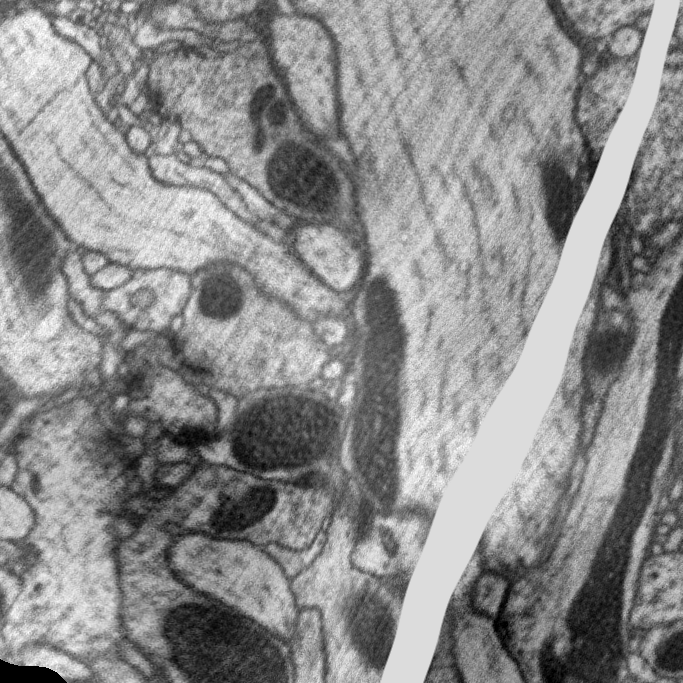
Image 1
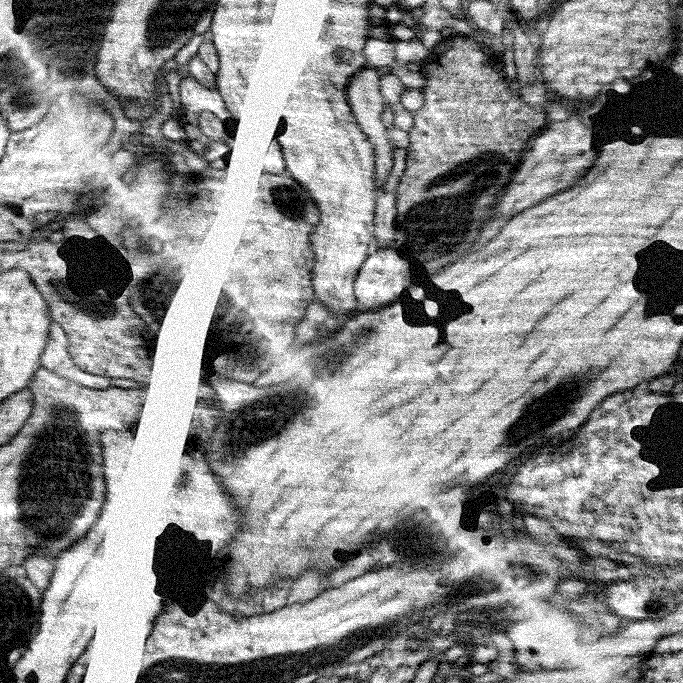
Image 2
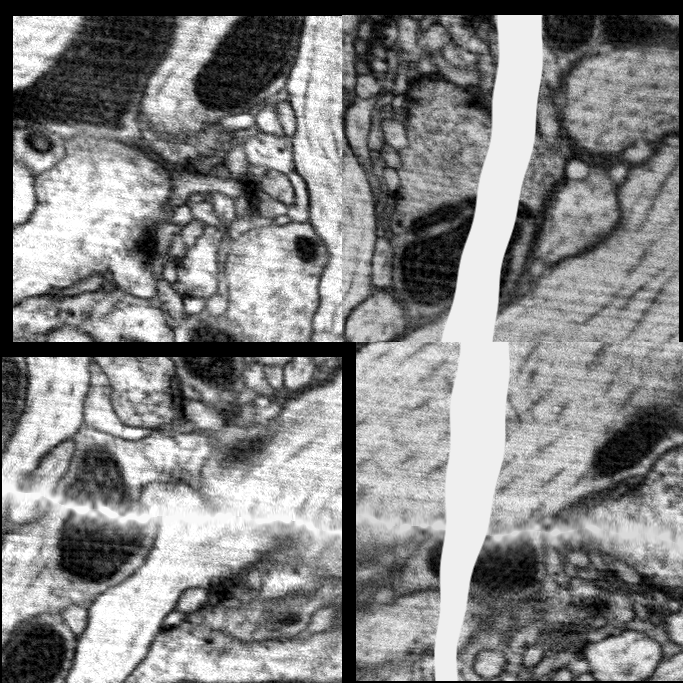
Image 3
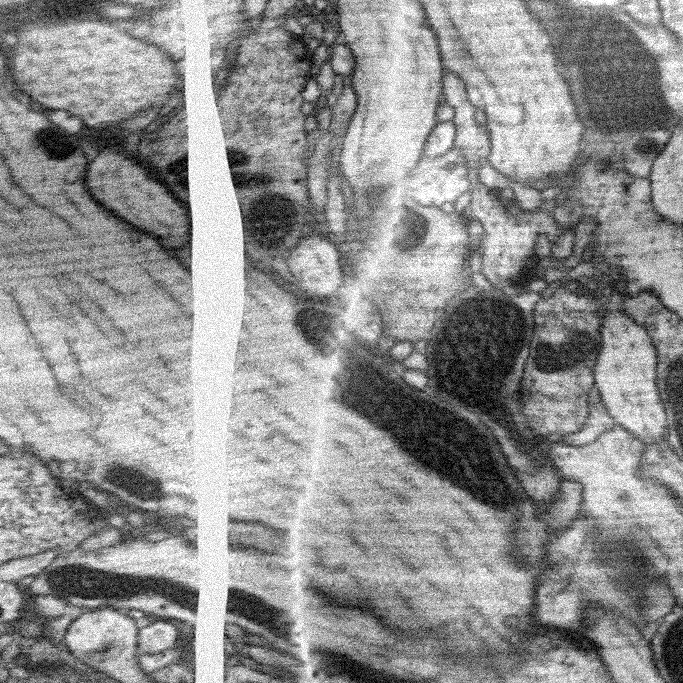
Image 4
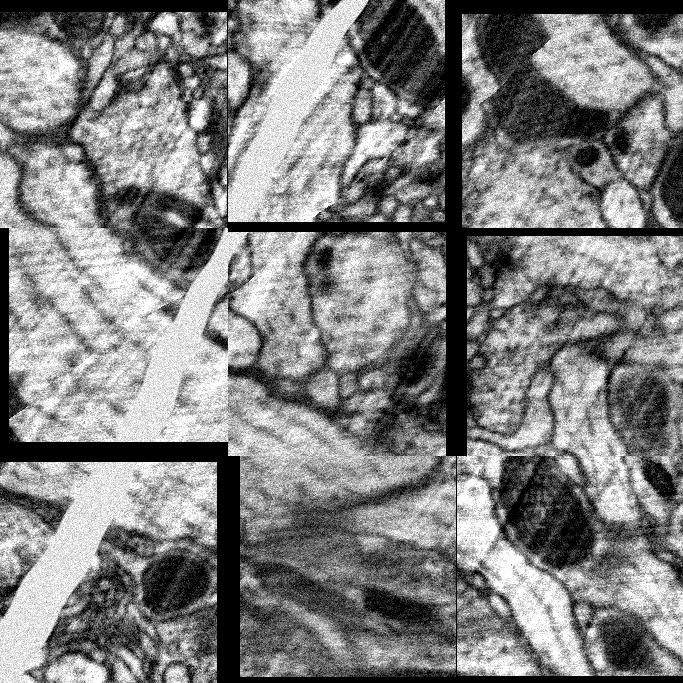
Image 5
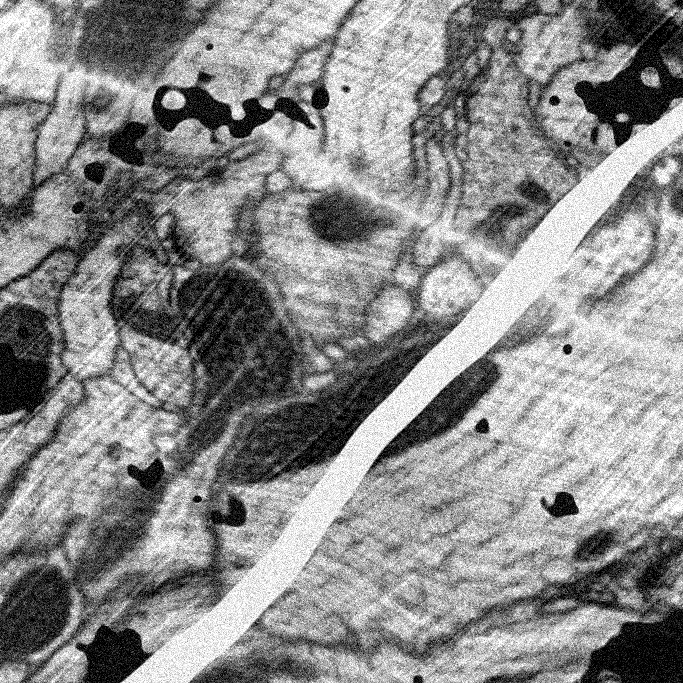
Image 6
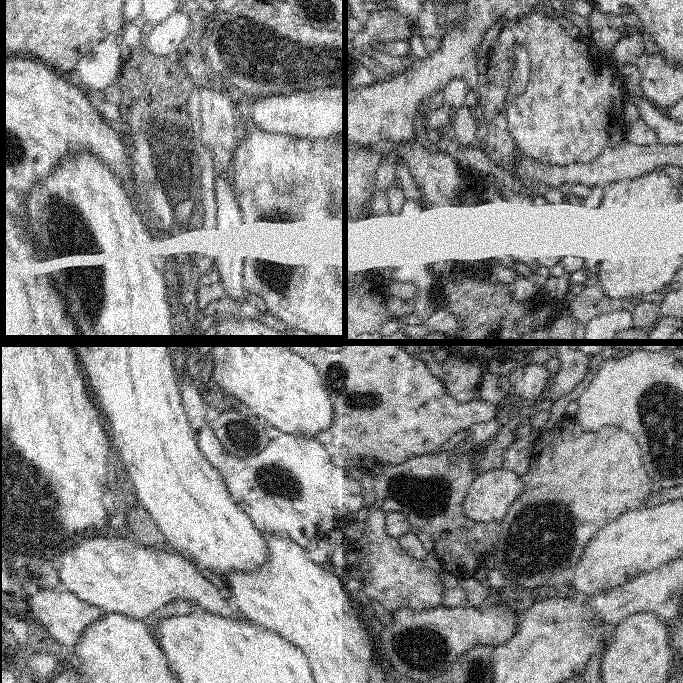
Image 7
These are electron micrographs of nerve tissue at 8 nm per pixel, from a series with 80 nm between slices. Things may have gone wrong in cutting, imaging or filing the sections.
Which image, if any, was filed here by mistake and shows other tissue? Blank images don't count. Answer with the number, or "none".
7

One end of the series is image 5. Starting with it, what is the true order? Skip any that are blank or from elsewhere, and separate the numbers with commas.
5, 3, 2, 1, 4, 6

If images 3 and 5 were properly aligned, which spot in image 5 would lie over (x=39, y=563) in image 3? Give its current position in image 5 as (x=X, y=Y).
(x=613, y=554)

